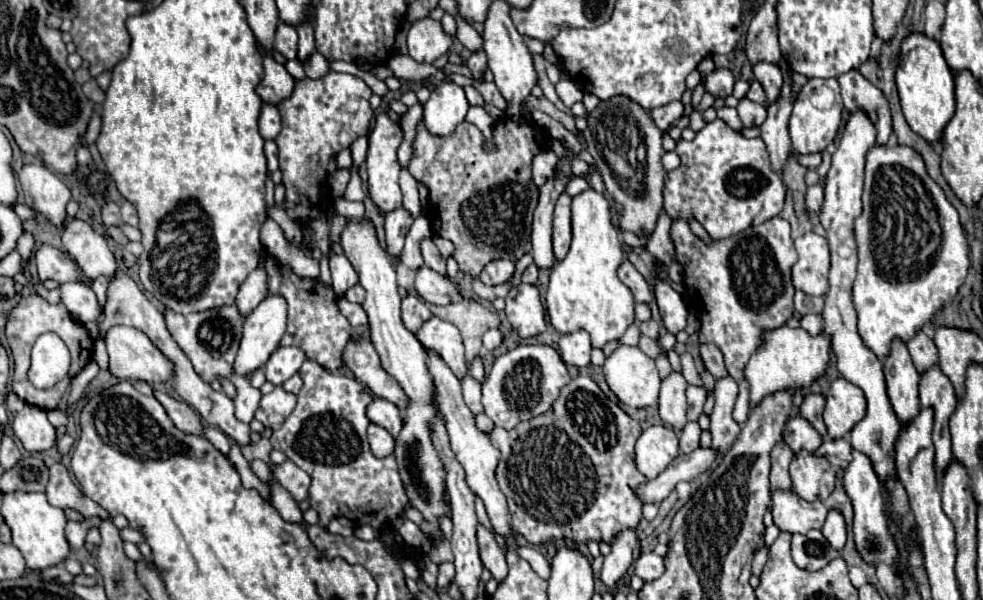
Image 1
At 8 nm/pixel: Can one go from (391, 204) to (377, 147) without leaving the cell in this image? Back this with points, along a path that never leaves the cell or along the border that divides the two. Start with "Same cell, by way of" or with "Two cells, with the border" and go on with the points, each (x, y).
Same cell, by way of (387, 155)

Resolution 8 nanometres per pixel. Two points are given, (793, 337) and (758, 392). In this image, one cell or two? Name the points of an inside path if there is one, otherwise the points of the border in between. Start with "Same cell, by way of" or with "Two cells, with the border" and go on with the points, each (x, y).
Same cell, by way of (779, 363)

